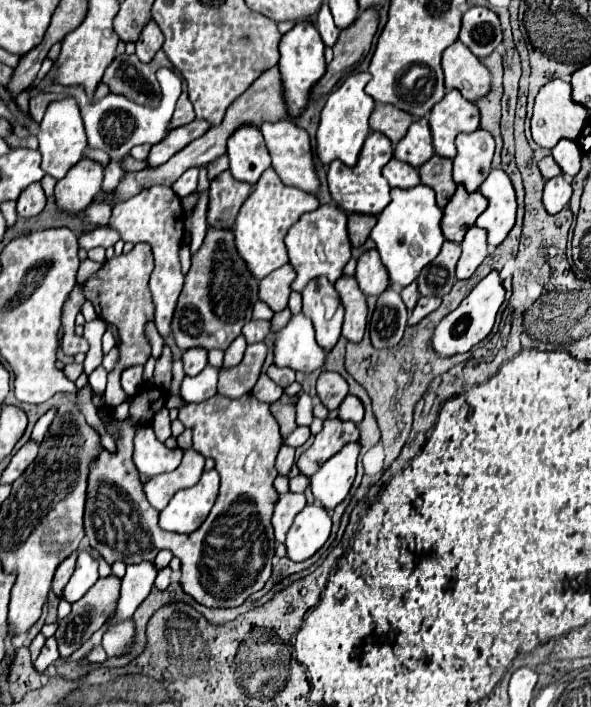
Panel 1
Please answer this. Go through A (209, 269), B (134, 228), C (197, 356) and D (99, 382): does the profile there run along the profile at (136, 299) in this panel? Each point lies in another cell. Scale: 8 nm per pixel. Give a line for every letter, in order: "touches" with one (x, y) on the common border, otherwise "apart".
A: apart
B: touches (150, 274)
C: apart
D: touches (107, 382)

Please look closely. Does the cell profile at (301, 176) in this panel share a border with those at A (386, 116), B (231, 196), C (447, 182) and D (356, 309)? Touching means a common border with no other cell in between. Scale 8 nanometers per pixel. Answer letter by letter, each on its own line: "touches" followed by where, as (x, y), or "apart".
A: apart
B: apart
C: apart
D: apart

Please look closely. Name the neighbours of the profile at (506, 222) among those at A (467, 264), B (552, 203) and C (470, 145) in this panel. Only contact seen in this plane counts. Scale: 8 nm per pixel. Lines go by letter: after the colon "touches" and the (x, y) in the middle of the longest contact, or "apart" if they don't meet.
A: touches (486, 230)
B: apart
C: touches (484, 179)

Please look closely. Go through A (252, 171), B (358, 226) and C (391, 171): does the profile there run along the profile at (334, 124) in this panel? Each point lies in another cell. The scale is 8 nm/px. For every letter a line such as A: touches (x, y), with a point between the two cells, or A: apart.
A: apart
B: apart
C: apart

